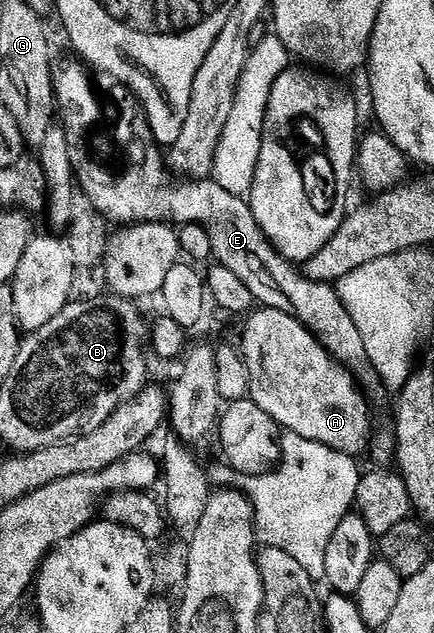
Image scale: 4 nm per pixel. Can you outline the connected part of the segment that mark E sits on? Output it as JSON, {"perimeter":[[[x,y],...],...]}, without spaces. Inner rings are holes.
{"perimeter":[[[62,59],[59,63],[57,60],[53,64],[54,102],[60,112],[60,125],[68,137],[68,153],[72,153],[72,169],[77,186],[92,201],[95,209],[111,224],[200,224],[212,241],[212,256],[216,263],[236,273],[251,290],[255,301],[262,307],[271,307],[280,313],[288,313],[288,317],[296,317],[296,321],[309,327],[317,336],[330,358],[337,359],[343,367],[347,367],[367,392],[379,390],[380,380],[368,357],[368,349],[364,349],[364,337],[360,337],[360,329],[356,329],[352,313],[344,309],[337,286],[312,281],[289,259],[284,258],[262,232],[262,226],[256,221],[254,211],[243,196],[228,193],[226,187],[215,183],[210,177],[170,183],[172,175],[163,153],[152,153],[152,165],[148,173],[131,173],[128,169],[119,172],[114,165],[106,168],[106,148],[102,145],[93,147],[96,132],[86,116],[91,110],[94,85],[93,82],[86,80],[85,83],[82,80],[83,64],[74,59]]]}

